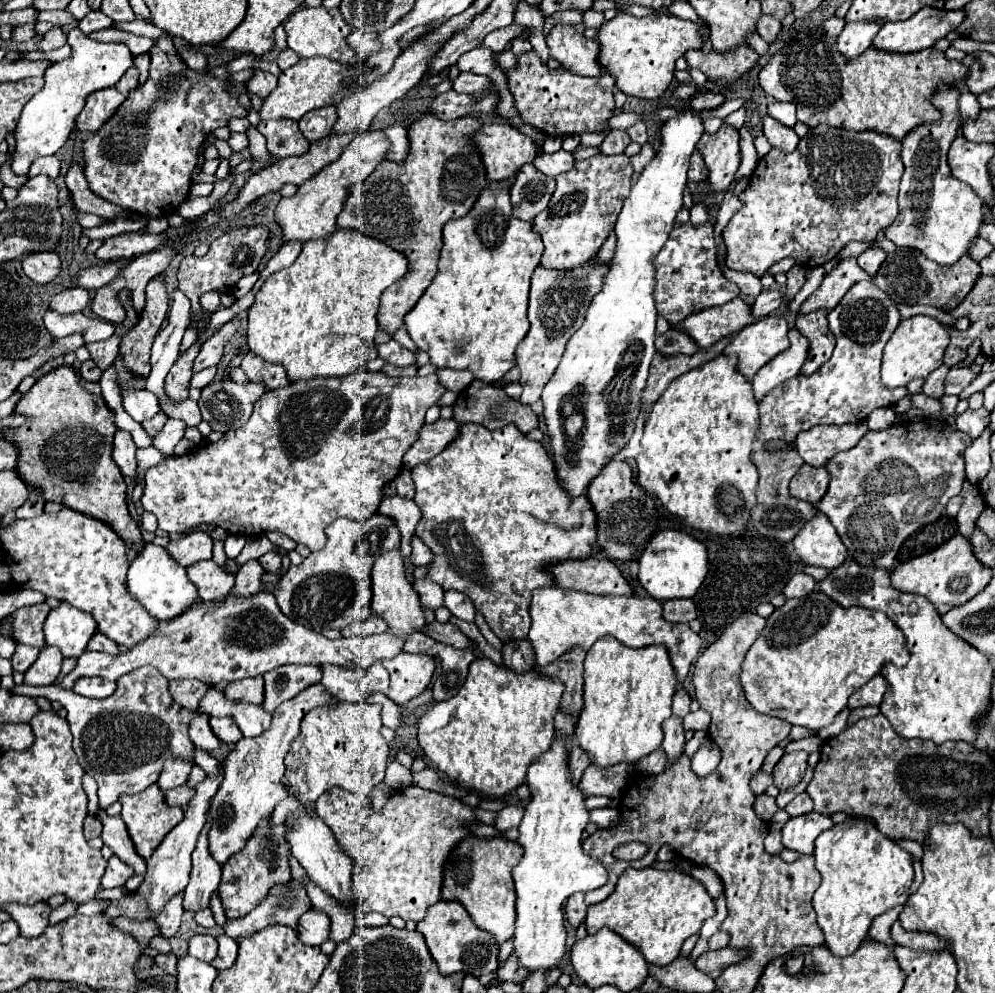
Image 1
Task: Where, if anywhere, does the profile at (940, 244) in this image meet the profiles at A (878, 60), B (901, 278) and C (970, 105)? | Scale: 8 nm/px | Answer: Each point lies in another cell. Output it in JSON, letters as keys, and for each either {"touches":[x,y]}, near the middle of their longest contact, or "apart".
{"A":{"touches":[932,105]},"B":{"touches":[930,258]},"C":{"touches":[958,104]}}

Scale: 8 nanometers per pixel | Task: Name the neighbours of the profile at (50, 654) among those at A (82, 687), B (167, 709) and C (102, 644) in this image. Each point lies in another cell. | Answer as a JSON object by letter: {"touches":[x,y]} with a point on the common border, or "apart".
{"A":"apart","B":{"touches":[37,685]},"C":"apart"}

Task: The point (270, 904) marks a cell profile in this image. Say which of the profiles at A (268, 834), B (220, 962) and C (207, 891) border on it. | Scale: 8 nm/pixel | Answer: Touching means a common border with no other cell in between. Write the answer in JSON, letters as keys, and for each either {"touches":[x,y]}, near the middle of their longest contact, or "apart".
{"A":{"touches":[250,910]},"B":{"touches":[230,936]},"C":"apart"}

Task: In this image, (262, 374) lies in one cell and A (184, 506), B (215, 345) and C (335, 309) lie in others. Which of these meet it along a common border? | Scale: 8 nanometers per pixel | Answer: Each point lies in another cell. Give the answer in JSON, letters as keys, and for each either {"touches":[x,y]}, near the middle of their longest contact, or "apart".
{"A":{"touches":[279,387]},"B":"apart","C":{"touches":[271,362]}}

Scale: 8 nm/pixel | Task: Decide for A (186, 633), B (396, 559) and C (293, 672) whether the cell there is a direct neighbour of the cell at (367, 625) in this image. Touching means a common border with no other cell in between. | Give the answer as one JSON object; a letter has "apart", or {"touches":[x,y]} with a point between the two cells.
{"A":{"touches":[364,636]},"B":{"touches":[383,618]},"C":"apart"}

